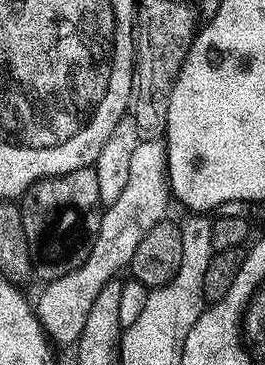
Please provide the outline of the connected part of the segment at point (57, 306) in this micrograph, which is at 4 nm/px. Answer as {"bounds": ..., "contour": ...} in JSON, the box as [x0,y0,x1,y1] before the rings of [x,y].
{"bounds":[35,140,170,346],"contour":[[[141,140],[134,146],[128,181],[122,195],[103,209],[98,234],[92,239],[92,249],[90,254],[86,254],[86,262],[82,262],[78,270],[70,270],[70,274],[62,278],[47,281],[38,302],[35,301],[36,316],[51,341],[59,340],[69,346],[77,343],[102,286],[116,280],[119,272],[131,265],[134,250],[138,250],[138,242],[146,238],[146,233],[158,221],[169,215],[168,200],[170,204],[167,147],[158,140]]]}

